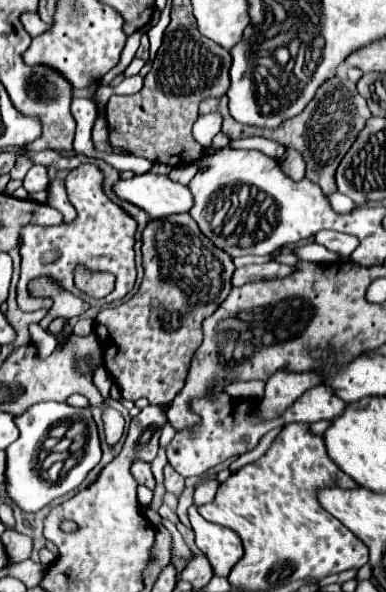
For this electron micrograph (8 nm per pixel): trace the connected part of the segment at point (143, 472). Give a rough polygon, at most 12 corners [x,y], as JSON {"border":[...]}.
{"border":[[136,459],[132,475],[138,483],[154,489],[150,465]]}

